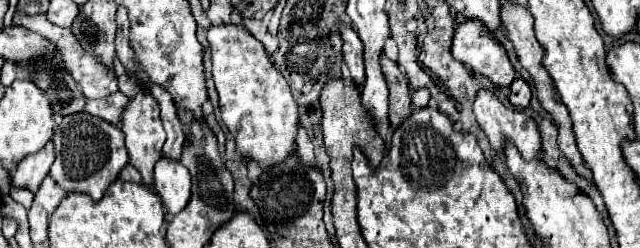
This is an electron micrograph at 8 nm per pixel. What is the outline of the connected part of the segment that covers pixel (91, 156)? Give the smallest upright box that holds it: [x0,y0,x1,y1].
[50,111,128,201]

